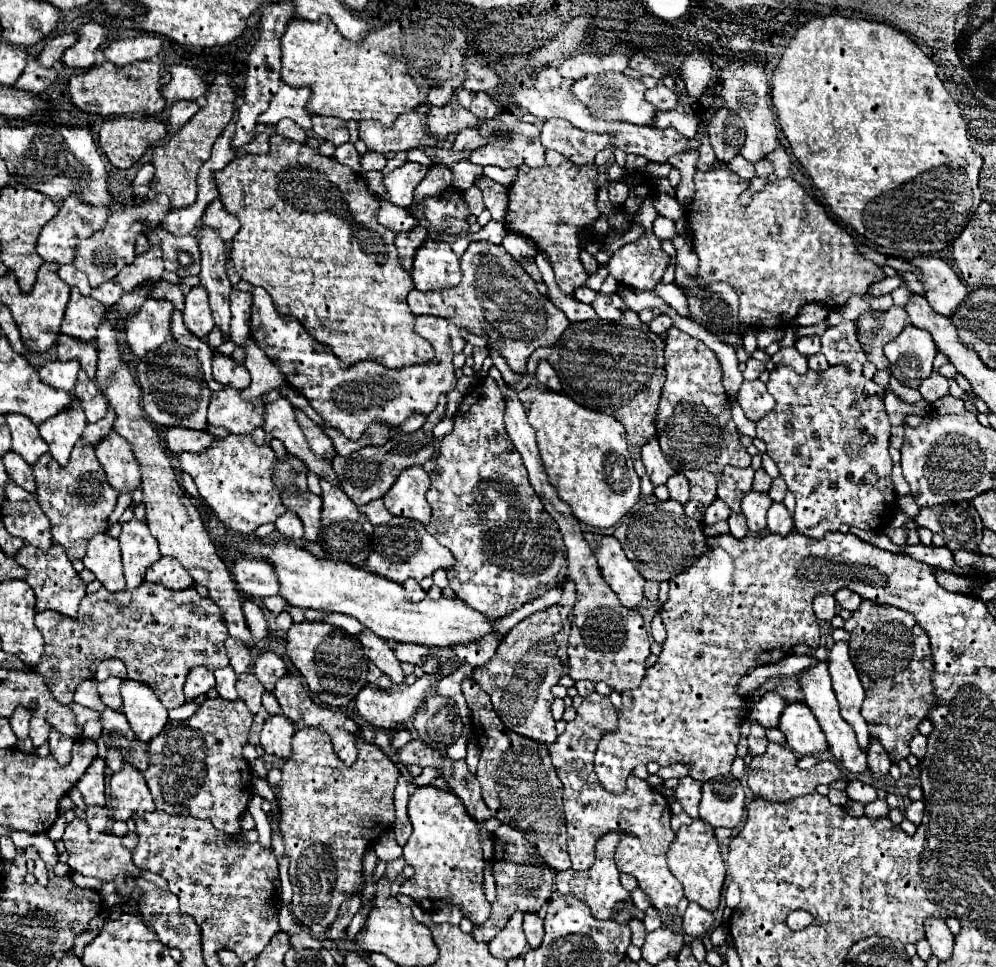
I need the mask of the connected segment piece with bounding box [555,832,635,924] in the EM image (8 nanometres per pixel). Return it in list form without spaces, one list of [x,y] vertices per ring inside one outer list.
[[[607,832],[597,841],[595,864],[587,872],[577,872],[577,870],[571,870],[571,868],[563,870],[563,872],[557,872],[555,884],[557,884],[557,890],[563,896],[575,896],[575,898],[583,900],[591,908],[591,914],[597,920],[615,920],[619,924],[629,924],[629,920],[633,918],[631,912],[633,912],[635,904],[631,900],[631,894],[619,882],[619,870],[617,870],[615,860],[613,860],[617,844],[619,844],[619,834],[617,832]]]

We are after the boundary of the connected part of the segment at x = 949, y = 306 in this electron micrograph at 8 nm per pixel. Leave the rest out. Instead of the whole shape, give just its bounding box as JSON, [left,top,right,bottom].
[911,256,971,318]

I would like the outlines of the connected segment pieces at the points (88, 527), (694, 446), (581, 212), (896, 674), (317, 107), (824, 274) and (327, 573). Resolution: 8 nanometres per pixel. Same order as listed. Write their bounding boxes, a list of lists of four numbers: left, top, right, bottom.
[[33,440,119,560],[657,328,751,520],[505,150,601,296],[845,600,935,762],[281,16,467,126],[685,166,885,328],[239,542,499,646]]

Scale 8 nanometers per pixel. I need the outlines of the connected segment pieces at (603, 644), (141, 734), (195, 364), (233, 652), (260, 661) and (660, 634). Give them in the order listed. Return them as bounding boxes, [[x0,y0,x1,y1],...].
[[505,386,649,692],[121,680,169,744],[137,340,211,430],[225,640,251,674],[255,650,287,690],[651,614,667,644]]

